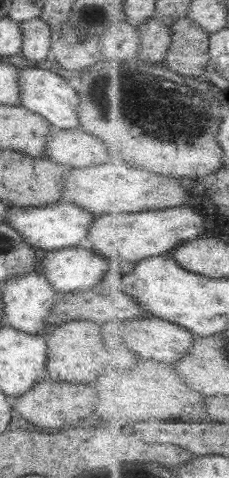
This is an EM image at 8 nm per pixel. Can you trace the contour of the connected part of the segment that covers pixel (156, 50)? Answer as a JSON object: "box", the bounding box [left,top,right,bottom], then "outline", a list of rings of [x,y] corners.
{"box":[138,17,172,63],"outline":[[[154,17],[138,29],[142,39],[141,57],[153,63],[164,63],[172,42],[170,26]]]}

